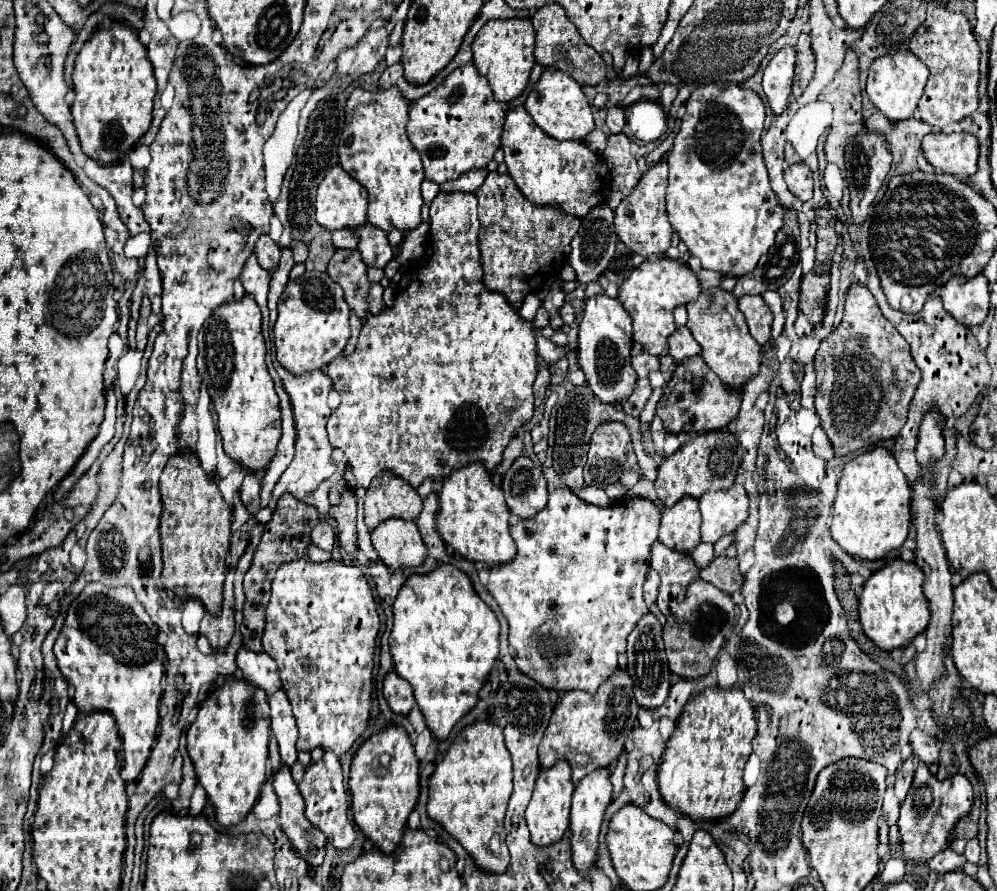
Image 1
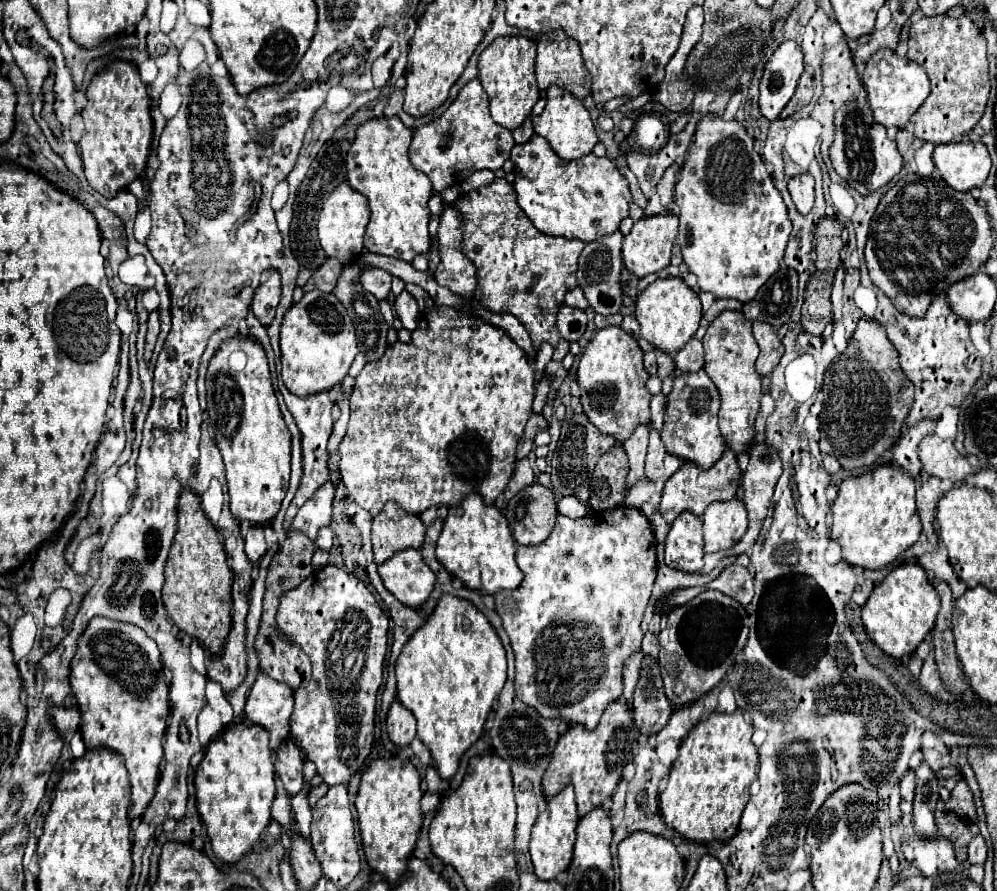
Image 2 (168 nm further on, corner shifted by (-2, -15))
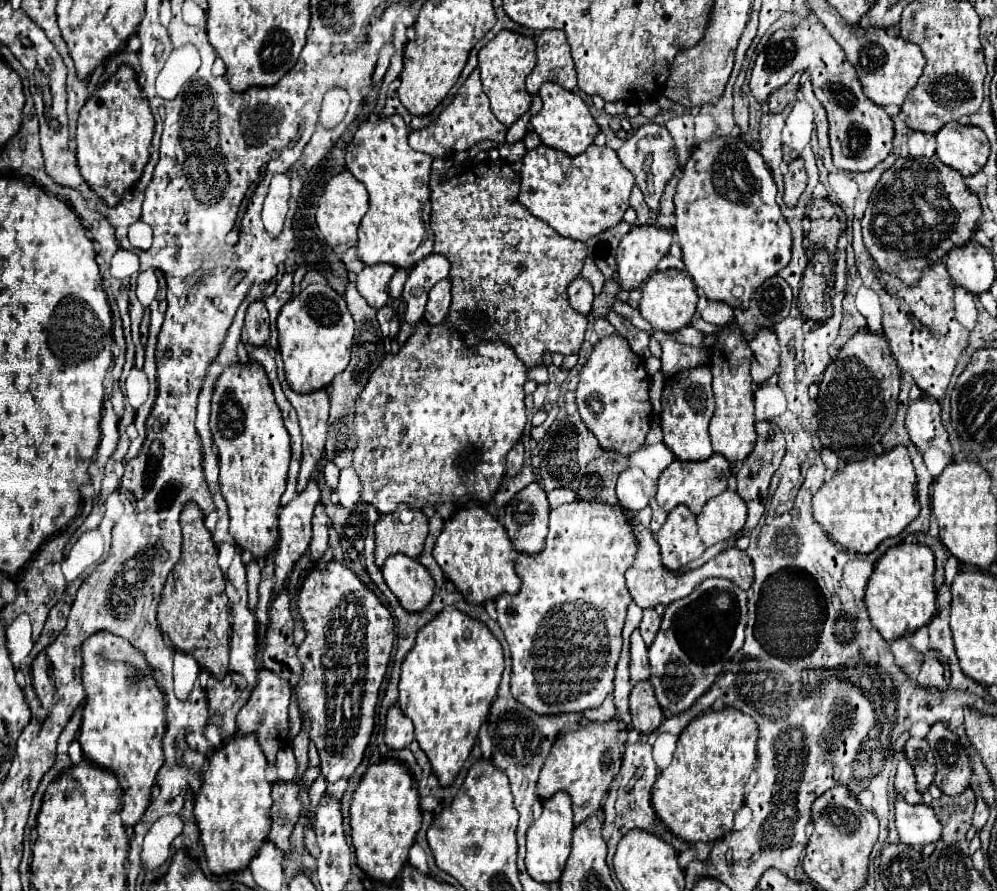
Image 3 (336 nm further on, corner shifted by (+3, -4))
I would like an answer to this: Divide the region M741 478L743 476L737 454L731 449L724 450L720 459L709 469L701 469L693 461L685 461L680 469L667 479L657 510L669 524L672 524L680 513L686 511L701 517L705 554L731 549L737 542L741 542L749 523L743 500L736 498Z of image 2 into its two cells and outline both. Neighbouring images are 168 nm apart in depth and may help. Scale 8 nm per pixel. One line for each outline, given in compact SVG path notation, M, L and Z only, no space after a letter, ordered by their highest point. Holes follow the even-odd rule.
M731 449L724 450L720 459L709 469L701 469L693 461L683 462L680 469L667 479L662 489L662 498L657 510L664 517L666 523L672 524L682 512L690 512L697 517L703 515L704 510L714 502L731 501L737 496L741 486L742 471L738 465L737 454Z
M743 500L714 502L701 515L705 554L731 549L741 542L748 529L747 510Z

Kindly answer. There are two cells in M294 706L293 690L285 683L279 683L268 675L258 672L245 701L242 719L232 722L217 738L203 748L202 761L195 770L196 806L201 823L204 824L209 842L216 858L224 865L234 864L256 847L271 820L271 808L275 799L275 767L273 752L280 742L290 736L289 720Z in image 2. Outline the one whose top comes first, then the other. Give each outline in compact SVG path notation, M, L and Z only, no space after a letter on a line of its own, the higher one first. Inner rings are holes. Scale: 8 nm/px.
M258 672L245 701L242 719L265 727L273 751L290 736L289 720L294 706L293 690Z
M243 719L232 722L217 738L208 742L203 748L202 761L195 770L196 806L201 823L204 824L209 842L216 858L224 865L234 864L256 847L271 820L271 808L275 799L275 767L273 749L269 745L269 733L265 727L250 723Z

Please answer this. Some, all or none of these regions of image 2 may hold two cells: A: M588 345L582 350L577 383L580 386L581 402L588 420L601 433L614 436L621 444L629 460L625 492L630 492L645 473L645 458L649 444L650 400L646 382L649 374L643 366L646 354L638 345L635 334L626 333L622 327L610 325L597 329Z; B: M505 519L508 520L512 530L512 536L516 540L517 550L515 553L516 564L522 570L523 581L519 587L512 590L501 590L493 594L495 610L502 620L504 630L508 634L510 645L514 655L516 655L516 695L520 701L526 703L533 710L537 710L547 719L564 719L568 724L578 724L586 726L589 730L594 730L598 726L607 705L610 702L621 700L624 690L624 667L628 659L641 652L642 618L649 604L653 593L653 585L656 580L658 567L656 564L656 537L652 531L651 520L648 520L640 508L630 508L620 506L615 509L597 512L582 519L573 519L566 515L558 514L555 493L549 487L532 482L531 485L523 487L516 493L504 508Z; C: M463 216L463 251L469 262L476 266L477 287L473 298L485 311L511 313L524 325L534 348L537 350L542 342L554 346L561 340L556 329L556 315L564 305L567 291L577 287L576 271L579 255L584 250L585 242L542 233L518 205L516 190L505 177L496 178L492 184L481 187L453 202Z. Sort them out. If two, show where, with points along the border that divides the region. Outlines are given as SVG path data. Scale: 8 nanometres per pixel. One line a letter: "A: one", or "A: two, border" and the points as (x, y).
A: two, border (648, 425), (646, 423), (639, 423), (633, 429), (631, 435), (620, 443)
B: two, border (559, 514), (549, 534), (542, 542), (535, 545), (518, 545)
C: one

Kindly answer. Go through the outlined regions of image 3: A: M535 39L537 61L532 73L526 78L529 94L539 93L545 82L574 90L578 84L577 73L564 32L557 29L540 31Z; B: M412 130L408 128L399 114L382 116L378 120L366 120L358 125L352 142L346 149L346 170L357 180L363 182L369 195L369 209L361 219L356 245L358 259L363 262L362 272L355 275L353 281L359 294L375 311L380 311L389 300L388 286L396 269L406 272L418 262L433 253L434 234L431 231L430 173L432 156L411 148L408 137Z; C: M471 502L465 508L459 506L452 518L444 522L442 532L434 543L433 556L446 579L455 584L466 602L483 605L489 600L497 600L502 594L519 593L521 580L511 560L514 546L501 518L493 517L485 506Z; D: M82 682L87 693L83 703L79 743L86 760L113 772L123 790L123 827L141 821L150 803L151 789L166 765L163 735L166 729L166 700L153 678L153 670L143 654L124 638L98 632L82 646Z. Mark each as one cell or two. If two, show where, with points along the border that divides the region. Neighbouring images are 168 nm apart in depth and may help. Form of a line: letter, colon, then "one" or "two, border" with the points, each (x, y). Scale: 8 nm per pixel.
A: one
B: two, border (364, 265), (384, 262), (390, 263), (395, 269)
C: one
D: one

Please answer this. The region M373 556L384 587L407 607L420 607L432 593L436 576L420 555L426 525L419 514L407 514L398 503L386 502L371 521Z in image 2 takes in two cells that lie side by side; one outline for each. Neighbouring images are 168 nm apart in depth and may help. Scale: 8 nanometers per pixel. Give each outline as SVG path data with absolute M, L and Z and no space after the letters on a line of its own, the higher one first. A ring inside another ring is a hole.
M386 502L371 525L373 560L378 565L403 549L420 550L427 529L419 514L407 514L395 502Z
M406 548L378 565L384 587L407 607L420 607L432 593L436 576L414 548Z

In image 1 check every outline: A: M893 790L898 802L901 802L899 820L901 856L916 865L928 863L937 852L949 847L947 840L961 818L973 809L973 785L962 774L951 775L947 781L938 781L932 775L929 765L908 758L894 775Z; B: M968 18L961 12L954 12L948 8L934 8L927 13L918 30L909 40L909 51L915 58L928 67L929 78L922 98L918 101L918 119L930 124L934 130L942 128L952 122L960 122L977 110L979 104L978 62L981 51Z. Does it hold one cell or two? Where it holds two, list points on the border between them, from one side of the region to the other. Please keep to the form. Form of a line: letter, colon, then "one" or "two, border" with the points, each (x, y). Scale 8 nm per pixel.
A: two, border (918, 761), (911, 782), (903, 802)
B: one

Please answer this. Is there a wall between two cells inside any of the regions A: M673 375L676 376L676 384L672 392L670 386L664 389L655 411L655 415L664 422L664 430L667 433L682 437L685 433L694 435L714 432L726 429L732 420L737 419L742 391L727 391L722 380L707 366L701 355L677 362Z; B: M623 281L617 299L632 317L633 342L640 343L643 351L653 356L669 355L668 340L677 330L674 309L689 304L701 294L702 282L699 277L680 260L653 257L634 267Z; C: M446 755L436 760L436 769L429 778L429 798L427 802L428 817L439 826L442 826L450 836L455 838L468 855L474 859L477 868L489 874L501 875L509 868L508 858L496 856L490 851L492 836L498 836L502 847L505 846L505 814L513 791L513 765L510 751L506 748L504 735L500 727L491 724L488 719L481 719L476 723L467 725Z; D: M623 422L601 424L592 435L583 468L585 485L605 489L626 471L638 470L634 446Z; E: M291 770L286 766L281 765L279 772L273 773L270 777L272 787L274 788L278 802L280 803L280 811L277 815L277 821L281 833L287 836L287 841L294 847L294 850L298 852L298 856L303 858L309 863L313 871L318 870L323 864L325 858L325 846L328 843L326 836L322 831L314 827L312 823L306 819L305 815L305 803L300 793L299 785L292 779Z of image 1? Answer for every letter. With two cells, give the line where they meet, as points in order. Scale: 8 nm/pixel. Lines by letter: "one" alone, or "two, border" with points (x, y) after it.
A: one
B: one
C: one
D: one
E: one

